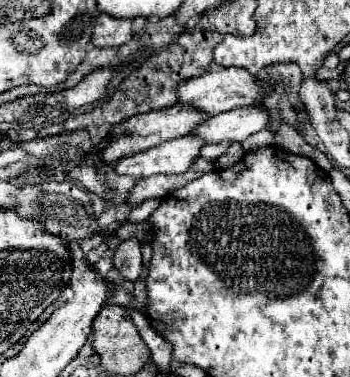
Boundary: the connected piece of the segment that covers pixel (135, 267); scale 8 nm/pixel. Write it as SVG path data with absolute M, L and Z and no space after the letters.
M136 238L124 240L114 248L112 254L112 262L114 268L130 282L136 282L140 276L140 268L142 268L142 254L140 254L140 244Z

